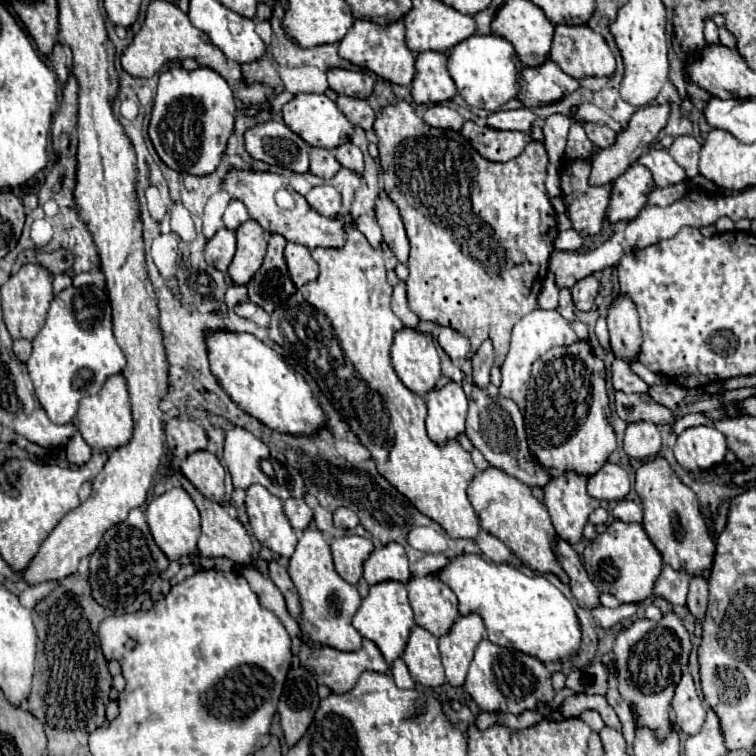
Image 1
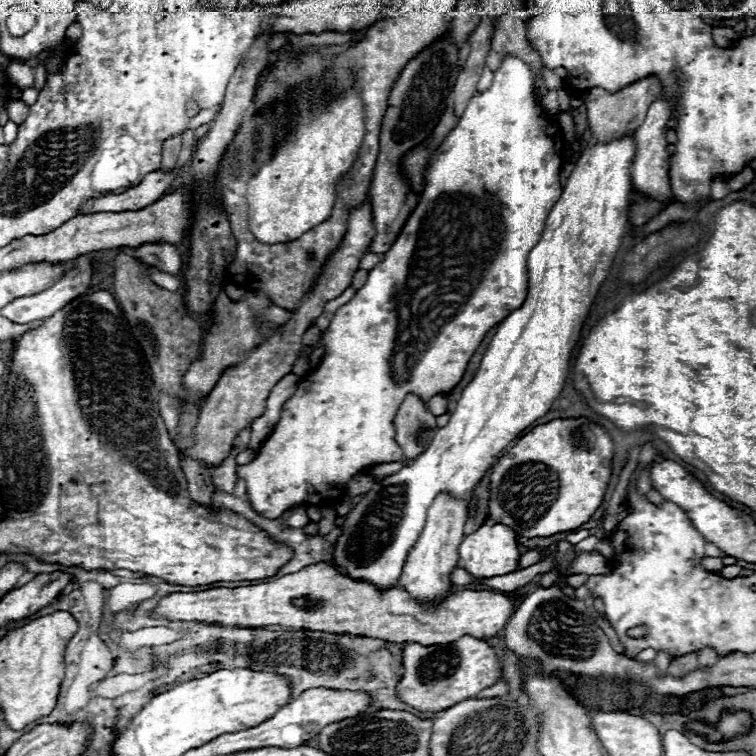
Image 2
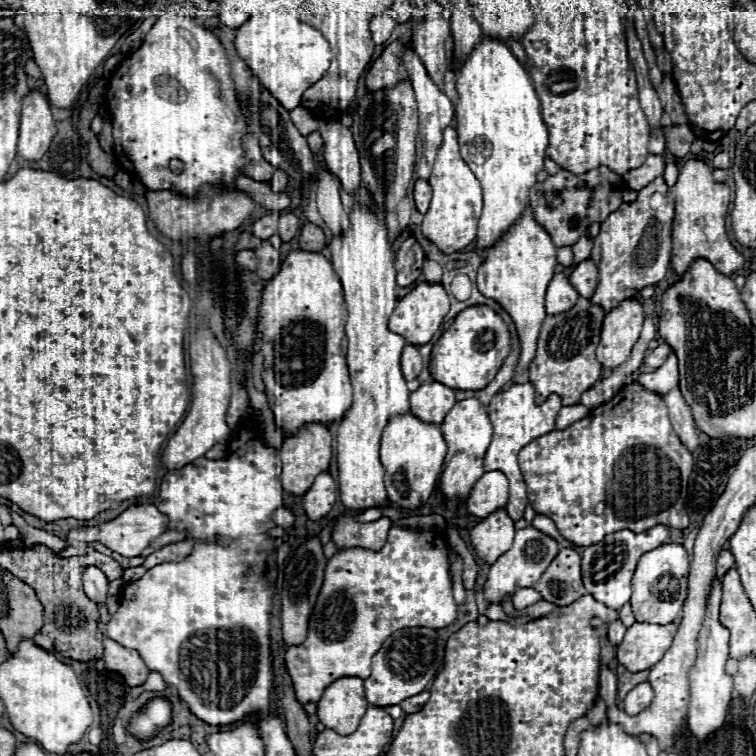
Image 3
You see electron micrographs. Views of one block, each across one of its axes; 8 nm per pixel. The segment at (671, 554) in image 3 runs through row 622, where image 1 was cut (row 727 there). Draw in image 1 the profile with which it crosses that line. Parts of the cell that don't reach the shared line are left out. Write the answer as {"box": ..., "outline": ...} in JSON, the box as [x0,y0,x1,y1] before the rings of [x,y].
{"box":[614,612,690,738],"outline":[[[674,612],[662,616],[658,622],[640,618],[632,622],[630,628],[622,630],[614,642],[618,690],[638,714],[640,724],[654,728],[660,738],[664,738],[670,730],[670,702],[674,688],[686,670],[690,648],[690,636]]]}

